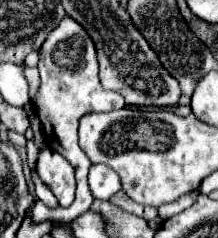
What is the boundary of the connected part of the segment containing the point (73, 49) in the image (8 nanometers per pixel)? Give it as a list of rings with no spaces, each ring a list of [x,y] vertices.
[[[64,16],[60,26],[54,28],[52,34],[48,34],[48,38],[42,44],[38,54],[40,54],[38,70],[40,70],[42,84],[40,84],[38,96],[32,104],[34,104],[36,114],[44,126],[46,144],[50,148],[54,148],[56,152],[60,152],[72,164],[72,168],[76,172],[78,188],[76,188],[76,200],[72,202],[72,206],[68,206],[68,208],[58,206],[56,210],[50,210],[42,202],[36,202],[30,212],[32,212],[32,220],[40,220],[40,222],[44,222],[44,220],[72,222],[80,214],[84,214],[94,200],[88,190],[88,180],[86,180],[88,168],[92,162],[78,146],[78,120],[90,112],[120,110],[120,108],[124,108],[124,98],[118,92],[108,92],[102,88],[102,84],[98,80],[98,60],[96,60],[96,48],[92,44],[92,38],[70,16]]]

